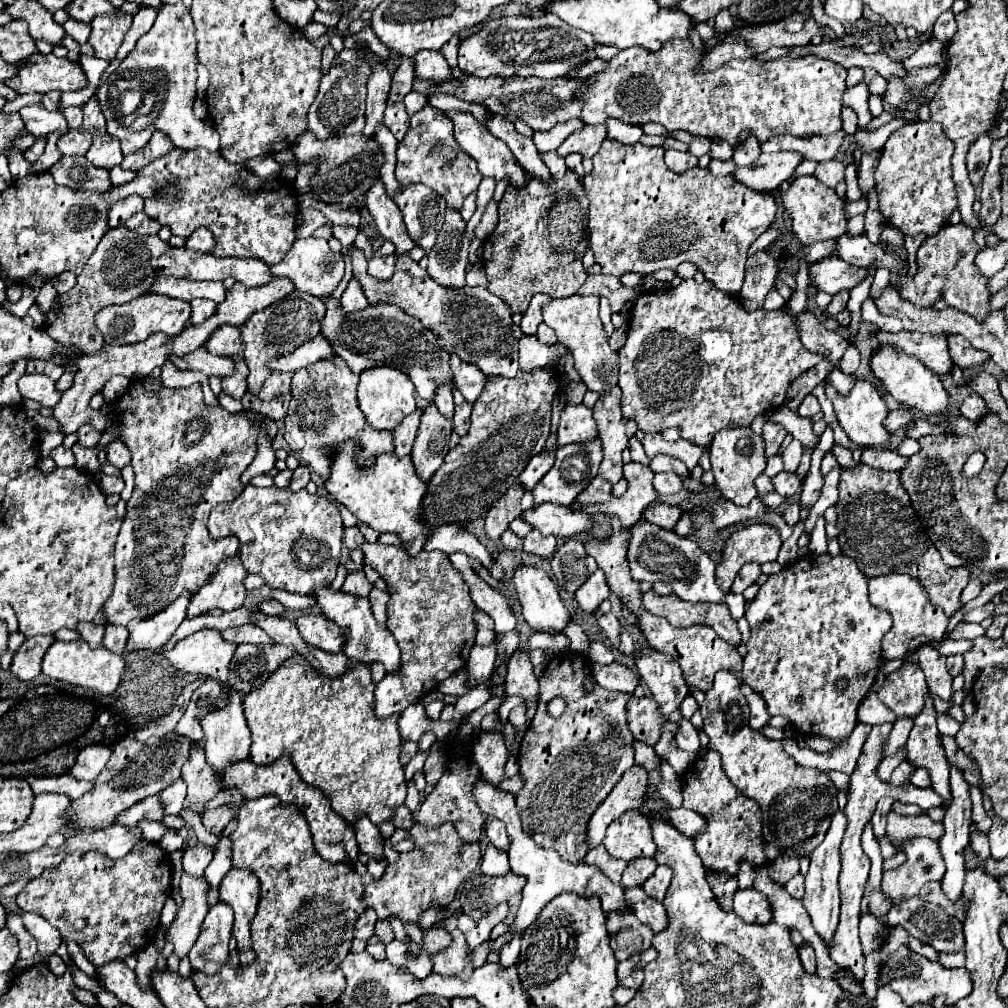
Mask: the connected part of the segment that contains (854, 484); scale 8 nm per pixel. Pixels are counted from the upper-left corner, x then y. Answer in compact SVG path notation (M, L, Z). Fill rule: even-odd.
M858 464L852 470L842 470L840 498L838 498L838 542L842 552L856 560L858 568L866 576L882 576L902 572L920 578L930 600L940 606L946 616L952 616L960 608L960 592L970 580L970 570L950 568L942 562L938 550L922 530L920 520L914 514L910 498L900 484L900 472L874 470ZM846 518L846 538L844 538Z

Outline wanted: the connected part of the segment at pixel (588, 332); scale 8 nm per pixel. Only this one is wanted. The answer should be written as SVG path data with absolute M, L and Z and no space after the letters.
M576 294L570 298L550 298L550 302L542 306L542 316L544 322L556 330L558 340L572 352L576 370L580 372L588 390L604 394L606 390L618 384L618 352L608 344L608 336L600 322L598 308L600 308L598 296Z

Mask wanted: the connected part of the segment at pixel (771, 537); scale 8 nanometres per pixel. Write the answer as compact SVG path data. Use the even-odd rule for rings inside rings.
M754 524L748 528L742 528L730 536L726 542L726 548L722 550L724 560L718 564L718 584L724 590L730 590L738 570L748 562L774 562L778 556L778 550L782 546L778 530L774 526L766 524Z

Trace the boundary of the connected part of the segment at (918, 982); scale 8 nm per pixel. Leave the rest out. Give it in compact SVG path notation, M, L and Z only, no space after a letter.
M900 948L890 958L890 962L886 962L886 966L880 970L880 980L884 980L894 992L898 992L908 1006L912 1006L914 1002L932 1004L936 996L946 996L948 1004L956 1004L960 998L972 992L972 976L966 968L944 968L942 964L930 962L908 948Z

